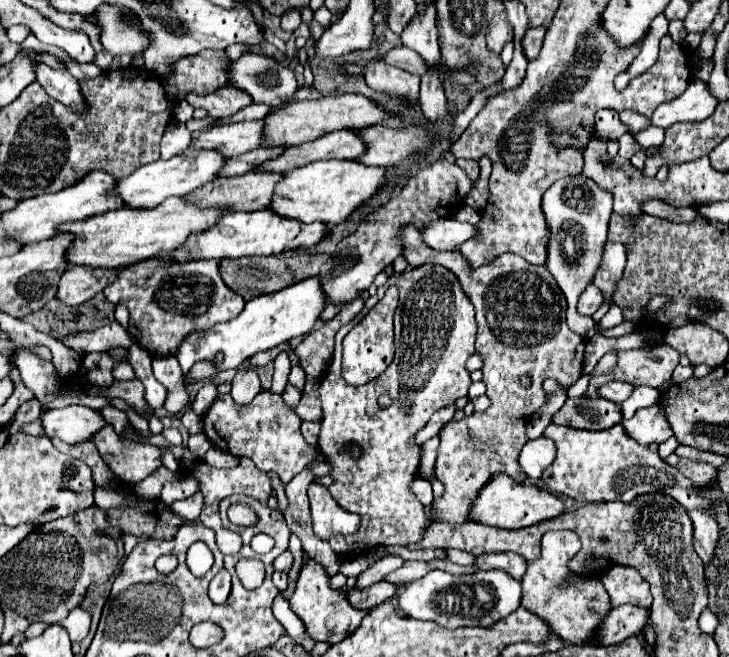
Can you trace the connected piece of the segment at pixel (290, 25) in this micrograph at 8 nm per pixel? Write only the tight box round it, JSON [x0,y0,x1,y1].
[281,9,301,32]

